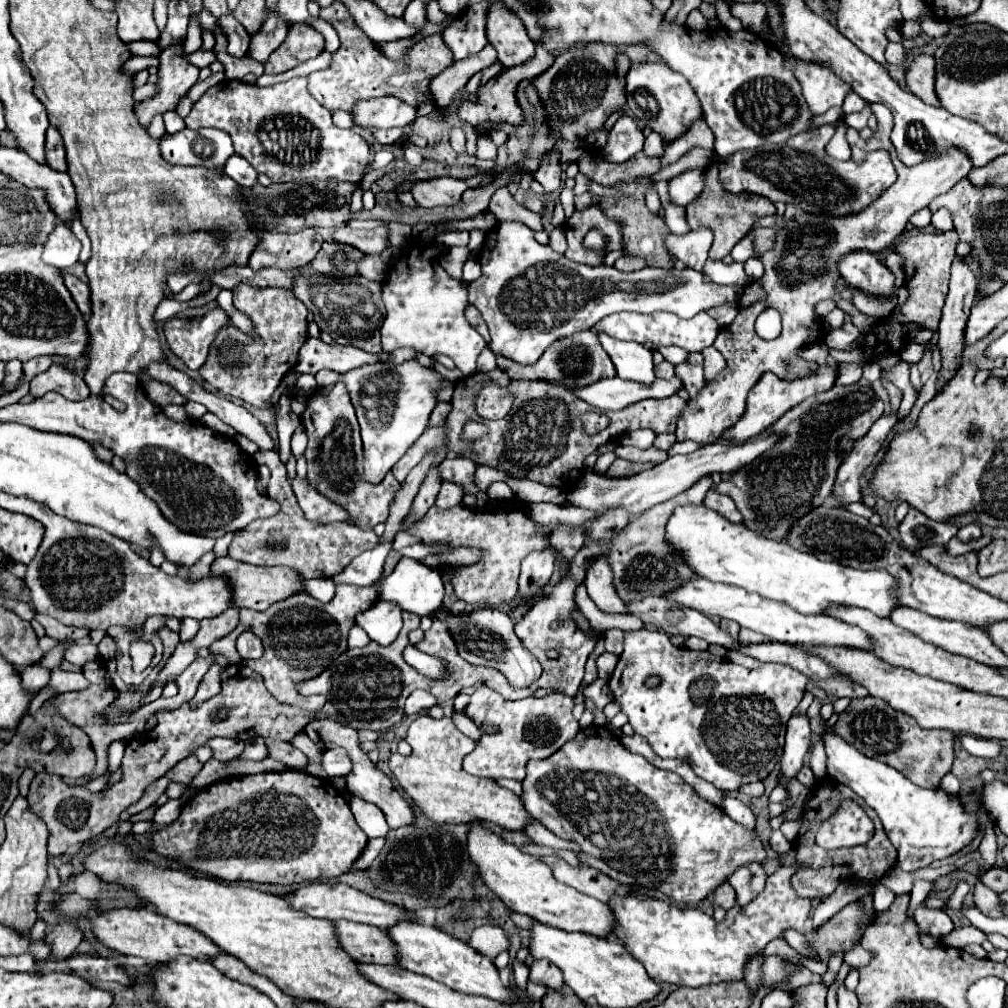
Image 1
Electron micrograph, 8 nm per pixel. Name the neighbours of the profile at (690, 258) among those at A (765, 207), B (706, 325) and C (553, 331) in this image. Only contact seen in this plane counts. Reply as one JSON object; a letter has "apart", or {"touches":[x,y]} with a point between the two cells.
{"A":{"touches":[713,235]},"B":"apart","C":{"touches":[694,269]}}

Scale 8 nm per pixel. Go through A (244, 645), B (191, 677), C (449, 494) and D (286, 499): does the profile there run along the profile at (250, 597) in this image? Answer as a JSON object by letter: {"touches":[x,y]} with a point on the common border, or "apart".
{"A":"apart","B":{"touches":[271,604]},"C":"apart","D":{"touches":[267,565]}}

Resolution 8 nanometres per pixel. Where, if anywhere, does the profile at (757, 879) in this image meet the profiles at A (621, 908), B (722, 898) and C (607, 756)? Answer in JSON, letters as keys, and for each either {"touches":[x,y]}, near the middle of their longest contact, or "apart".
{"A":{"touches":[755,896]},"B":{"touches":[734,890]},"C":{"touches":[742,865]}}

